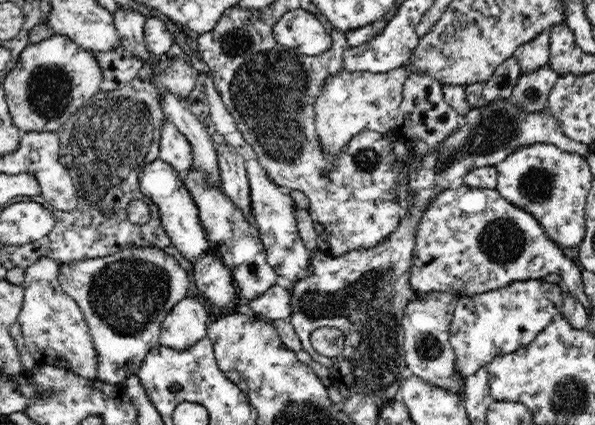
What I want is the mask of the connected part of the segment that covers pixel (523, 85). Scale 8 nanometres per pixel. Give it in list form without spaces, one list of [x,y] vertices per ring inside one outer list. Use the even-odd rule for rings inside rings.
[[[548,65],[521,73],[510,100],[530,113],[547,109],[550,90],[558,78],[558,72]]]

